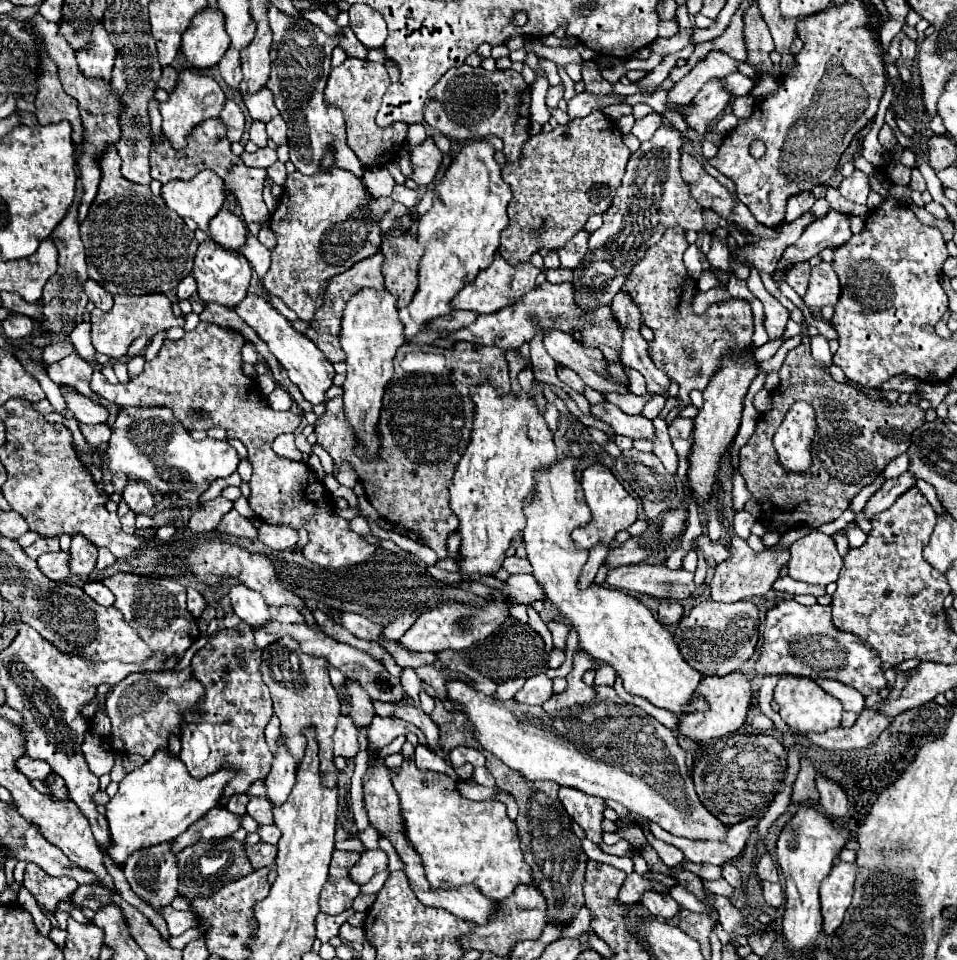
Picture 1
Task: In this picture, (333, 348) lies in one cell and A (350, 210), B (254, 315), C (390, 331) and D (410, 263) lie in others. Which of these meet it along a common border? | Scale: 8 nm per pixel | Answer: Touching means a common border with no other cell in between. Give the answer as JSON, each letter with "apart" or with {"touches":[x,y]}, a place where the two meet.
{"A":{"touches":[335,276]},"B":{"touches":[318,348]},"C":{"touches":[342,313]},"D":{"touches":[381,269]}}

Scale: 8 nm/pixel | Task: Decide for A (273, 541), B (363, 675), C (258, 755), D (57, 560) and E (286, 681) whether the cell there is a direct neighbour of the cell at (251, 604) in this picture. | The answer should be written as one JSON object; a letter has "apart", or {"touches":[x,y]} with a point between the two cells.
{"A":"apart","B":{"touches":[264,626]},"C":{"touches":[247,624]},"D":"apart","E":"apart"}

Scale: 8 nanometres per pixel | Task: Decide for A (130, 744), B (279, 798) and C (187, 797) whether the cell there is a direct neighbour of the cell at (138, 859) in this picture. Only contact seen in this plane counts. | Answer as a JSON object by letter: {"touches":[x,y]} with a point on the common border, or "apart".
{"A":"apart","B":"apart","C":{"touches":[143,848]}}

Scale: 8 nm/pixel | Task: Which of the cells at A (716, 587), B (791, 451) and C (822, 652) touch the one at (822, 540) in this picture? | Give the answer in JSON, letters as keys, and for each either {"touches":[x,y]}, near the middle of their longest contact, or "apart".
{"A":{"touches":[789,555]},"B":"apart","C":"apart"}

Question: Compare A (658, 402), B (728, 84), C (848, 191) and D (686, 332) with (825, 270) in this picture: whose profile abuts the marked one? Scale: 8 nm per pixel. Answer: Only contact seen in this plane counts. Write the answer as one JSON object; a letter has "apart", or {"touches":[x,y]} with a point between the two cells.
{"A":"apart","B":"apart","C":"apart","D":"apart"}

